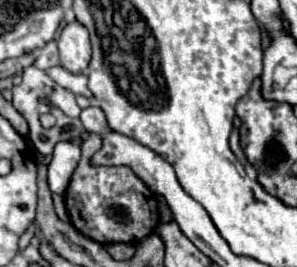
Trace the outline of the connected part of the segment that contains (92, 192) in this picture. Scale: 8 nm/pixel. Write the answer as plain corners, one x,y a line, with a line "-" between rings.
91,133
81,143
83,155
65,191
65,205
73,227
99,245
107,243
131,243
151,235
159,225
159,209
153,191
129,169
129,167
95,167
91,157
101,147
99,135

